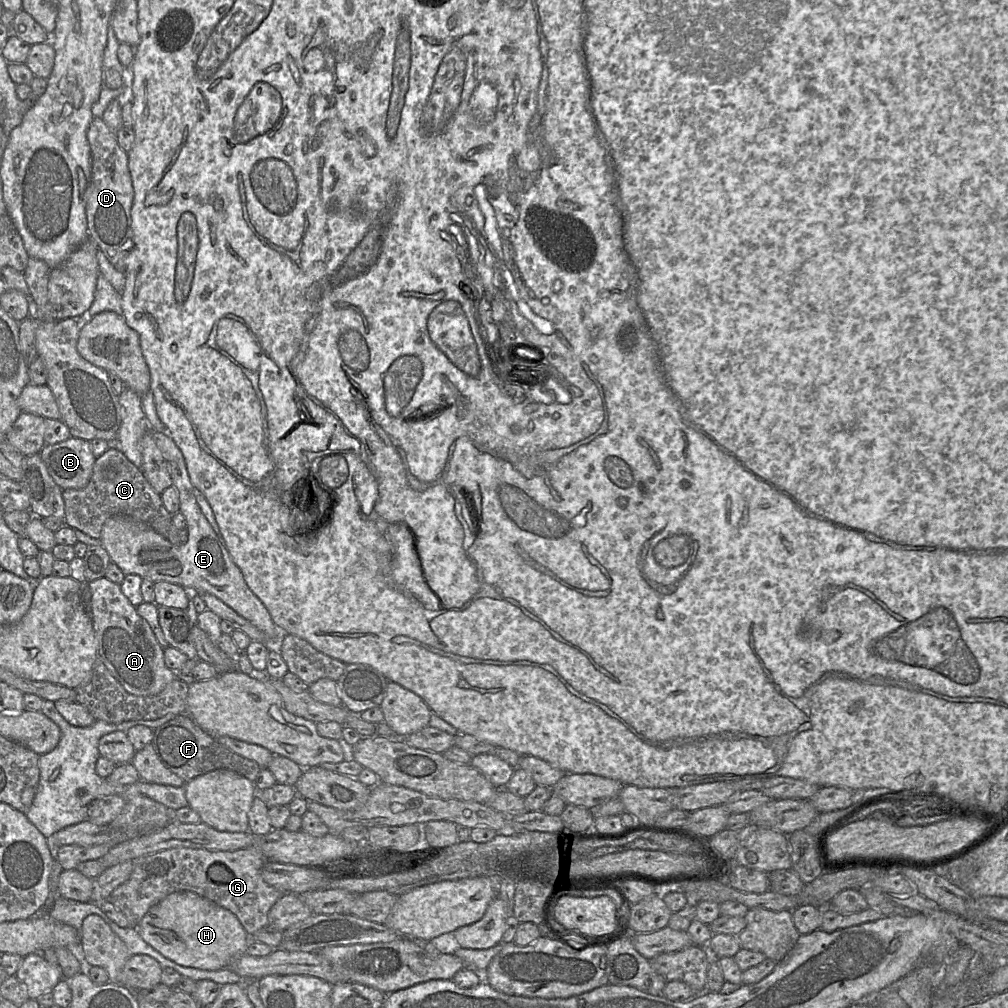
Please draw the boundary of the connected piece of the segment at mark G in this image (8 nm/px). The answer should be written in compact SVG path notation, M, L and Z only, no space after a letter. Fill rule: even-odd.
M178 847L129 861L134 862L131 875L108 898L126 916L129 928L137 928L146 912L169 894L190 891L231 911L253 935L268 925L269 910L284 894L263 880L262 868L268 860L257 847L235 851Z

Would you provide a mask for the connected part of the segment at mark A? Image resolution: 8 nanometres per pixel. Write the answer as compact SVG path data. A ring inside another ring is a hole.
M102 577L87 582L87 585L91 593L90 616L97 639L98 657L128 693L137 696L159 694L167 684L177 678L177 675L165 665L165 648L158 643L149 623L137 613L136 607L121 591L120 584Z

